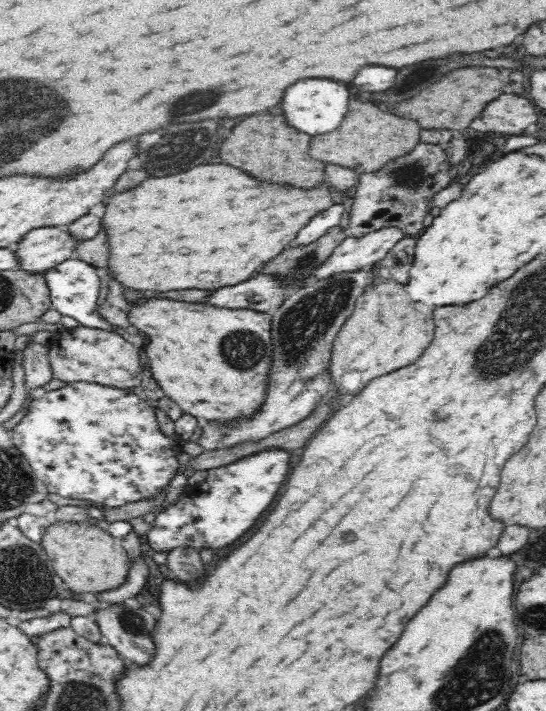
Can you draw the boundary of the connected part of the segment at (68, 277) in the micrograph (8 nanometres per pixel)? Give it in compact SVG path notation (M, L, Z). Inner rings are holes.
M70 258L49 268L44 272L51 305L58 310L62 317L70 317L79 323L79 326L112 331L112 325L102 319L97 305L100 288L102 288L101 271L94 265L88 264L78 258Z

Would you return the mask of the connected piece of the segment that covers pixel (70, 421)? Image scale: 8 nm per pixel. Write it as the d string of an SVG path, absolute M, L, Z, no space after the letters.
M76 381L64 388L40 392L32 397L26 416L12 428L12 442L23 455L36 478L44 481L48 492L64 498L90 500L104 508L152 500L169 488L171 480L182 467L178 456L183 447L160 429L151 402L140 399L129 388L116 388L96 381Z

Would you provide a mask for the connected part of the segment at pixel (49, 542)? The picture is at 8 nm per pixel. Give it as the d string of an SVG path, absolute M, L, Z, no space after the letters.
M55 522L50 525L48 532L45 532L40 543L52 561L56 574L63 580L65 588L76 594L85 594L89 598L118 589L129 575L130 560L126 550L116 544L108 531L92 526L89 522Z

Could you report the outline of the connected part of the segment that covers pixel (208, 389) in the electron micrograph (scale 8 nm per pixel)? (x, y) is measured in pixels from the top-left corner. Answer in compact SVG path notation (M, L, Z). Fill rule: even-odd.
M148 300L142 302L136 307L131 307L130 321L136 325L146 338L146 356L148 357L148 366L152 372L153 378L162 388L166 396L170 397L185 414L194 416L202 423L210 422L217 424L228 424L234 426L234 423L250 420L258 412L263 410L264 402L268 398L268 386L270 386L270 374L272 374L272 316L254 312L254 310L226 310L226 308L214 308L214 306L204 306L204 304L182 304L182 302L172 302L172 300Z

